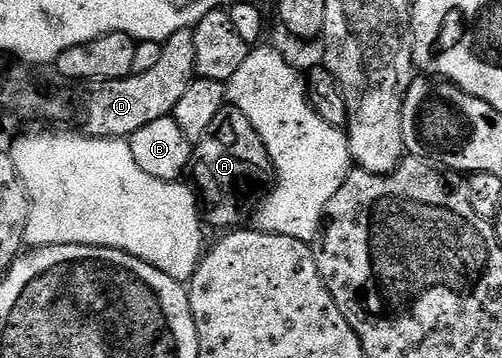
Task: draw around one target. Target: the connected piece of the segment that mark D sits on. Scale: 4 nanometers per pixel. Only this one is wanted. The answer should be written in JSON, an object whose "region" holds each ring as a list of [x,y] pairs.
{"region":[[[190,28],[181,30],[173,34],[173,38],[162,41],[162,45],[161,58],[157,58],[157,63],[150,70],[120,80],[105,80],[96,87],[99,89],[92,94],[87,104],[86,135],[96,138],[130,138],[137,130],[141,130],[141,126],[149,126],[149,122],[157,122],[157,118],[165,118],[174,113],[177,102],[181,102],[185,90],[189,90],[192,80],[196,79],[193,31]]]}

